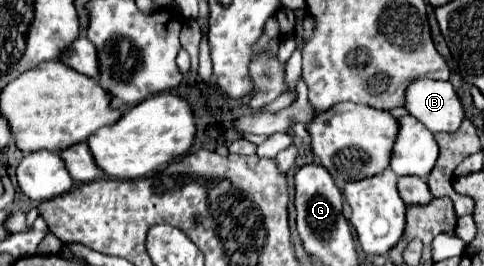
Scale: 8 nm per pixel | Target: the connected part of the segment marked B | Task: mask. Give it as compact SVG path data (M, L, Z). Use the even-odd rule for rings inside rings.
M416 79L406 87L404 107L432 133L456 131L464 117L462 103L448 81Z

